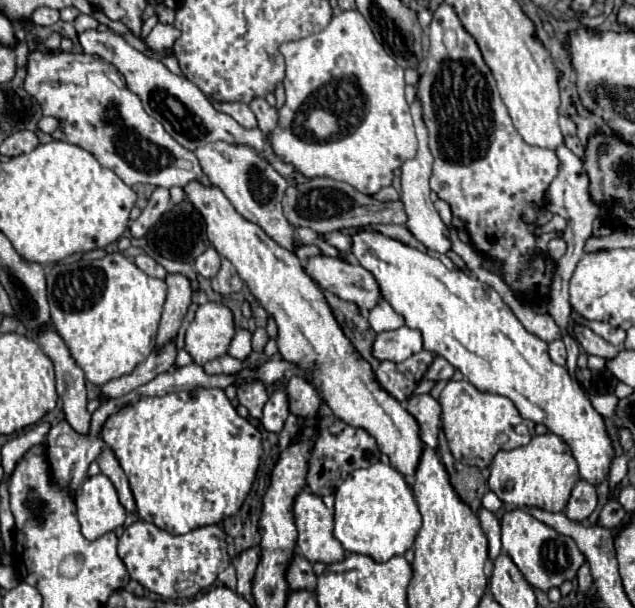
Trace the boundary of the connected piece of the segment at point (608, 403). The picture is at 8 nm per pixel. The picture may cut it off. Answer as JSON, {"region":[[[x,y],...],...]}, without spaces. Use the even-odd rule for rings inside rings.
{"region":[[[605,394],[605,396],[601,396],[601,398],[589,396],[589,400],[591,400],[593,408],[595,408],[601,416],[605,416],[605,418],[613,418],[613,416],[615,416],[615,402],[617,402],[617,398],[615,398],[613,394]]]}

